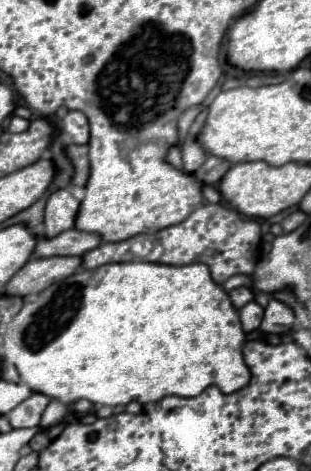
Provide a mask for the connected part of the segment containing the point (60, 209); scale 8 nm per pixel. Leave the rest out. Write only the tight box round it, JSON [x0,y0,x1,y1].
[45,189,79,237]

